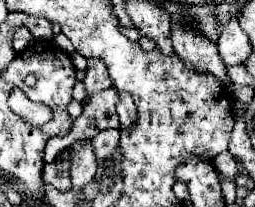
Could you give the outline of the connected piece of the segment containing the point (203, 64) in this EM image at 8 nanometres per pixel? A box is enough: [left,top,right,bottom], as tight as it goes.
[172,20,230,86]

